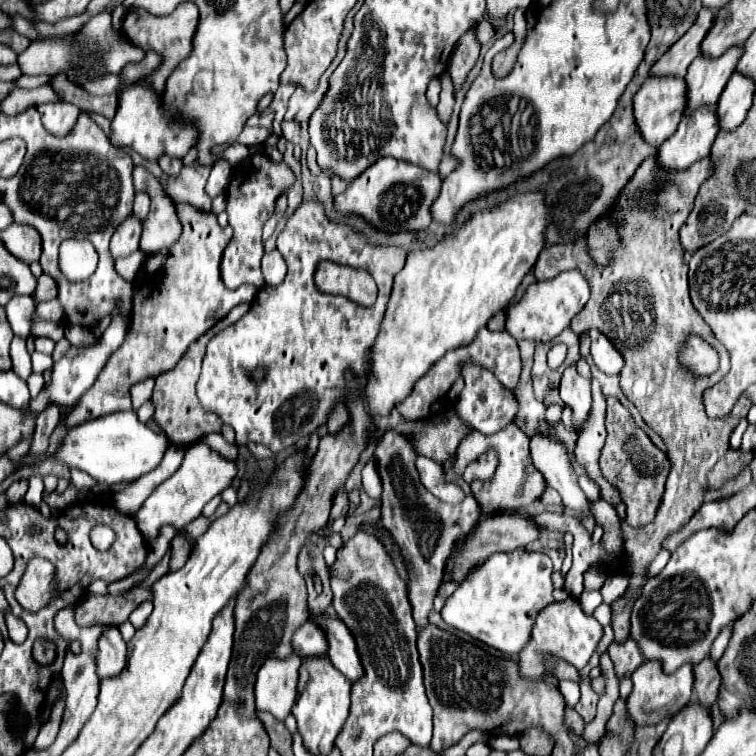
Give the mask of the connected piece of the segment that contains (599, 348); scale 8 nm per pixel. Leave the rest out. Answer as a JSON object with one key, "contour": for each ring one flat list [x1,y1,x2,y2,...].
{"contour":[[590,329,590,341,592,341,590,355,596,367,606,375,618,375,624,363,622,363,622,355,614,349,614,345,598,329]]}

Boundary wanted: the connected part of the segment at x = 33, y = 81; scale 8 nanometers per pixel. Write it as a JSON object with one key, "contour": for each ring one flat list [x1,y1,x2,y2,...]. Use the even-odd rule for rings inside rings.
{"contour":[[20,75,16,81,12,81,16,87,24,87,24,89,32,89,38,87,42,83,48,83,50,75,40,75,40,77,32,77,32,75]]}

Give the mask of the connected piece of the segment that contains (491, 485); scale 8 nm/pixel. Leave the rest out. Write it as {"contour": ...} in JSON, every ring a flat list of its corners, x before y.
{"contour":[[472,429,462,443,458,445,454,453,453,469,458,475,482,453,494,449,498,453,498,469,494,473,492,481,486,481,486,485,480,489,480,505,484,509,484,517,496,513,498,509,518,509,530,505,534,499,538,499,544,491,544,477,542,473,534,467,530,461,530,451,528,451,528,435,522,429,504,429,494,435,480,435,480,431]]}

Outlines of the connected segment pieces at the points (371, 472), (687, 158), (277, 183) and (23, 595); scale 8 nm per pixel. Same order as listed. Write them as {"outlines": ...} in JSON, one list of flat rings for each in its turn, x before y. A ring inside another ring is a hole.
{"outlines":[[[374,457,362,469,362,487,372,499,380,499,380,495,382,495,382,479,378,477,378,467,374,465]],[[696,109,692,115,682,117,676,133,666,139,660,147,658,147,658,155,656,155,656,163,662,171,666,173,680,173,686,171,692,163,704,159,710,155,710,147,714,143,718,135,718,119,716,119,716,111,712,109]],[[266,153,250,155,248,159,244,159,232,169,232,177,226,187,226,201,228,201,226,213,230,219,230,227,234,229,234,235,228,247,224,249,222,263,220,263,220,277,228,289,236,289,242,283,256,285,257,288,264,286,261,269,261,260,264,255,262,227,274,215,278,197,286,195,292,183,294,183,294,171,290,169,290,165,284,159,274,161]],[[38,557,30,559,28,569,16,591,18,603,30,611,38,611,44,605,48,605,50,599,54,597,52,575,54,575,54,567,48,561]]]}

